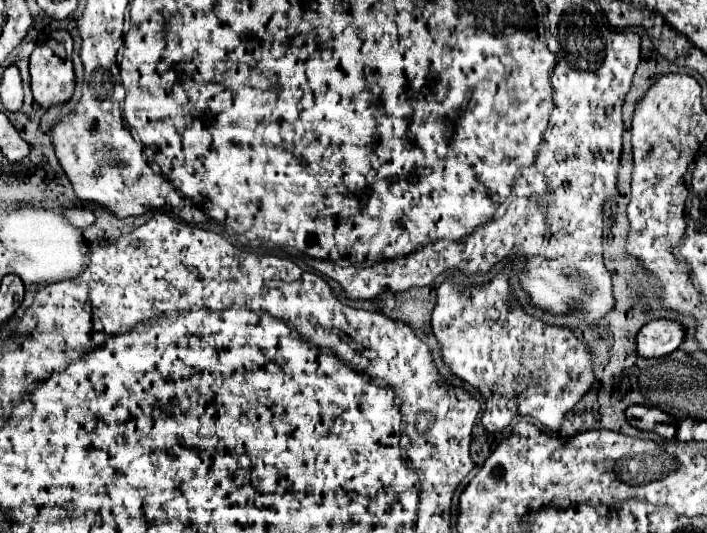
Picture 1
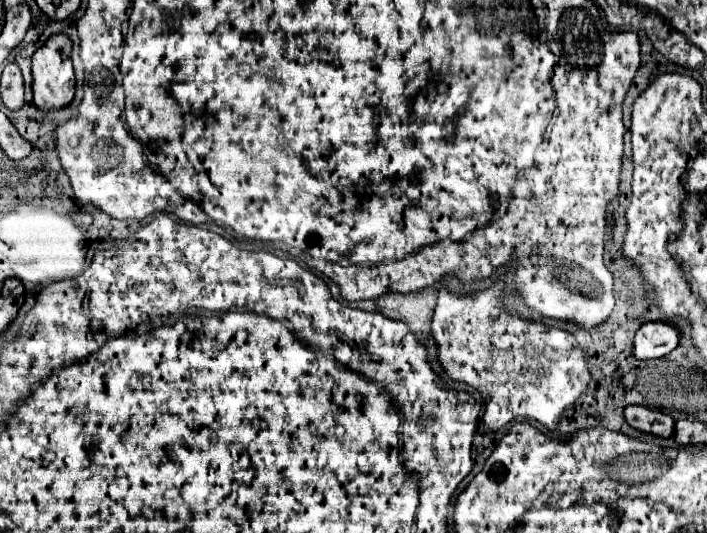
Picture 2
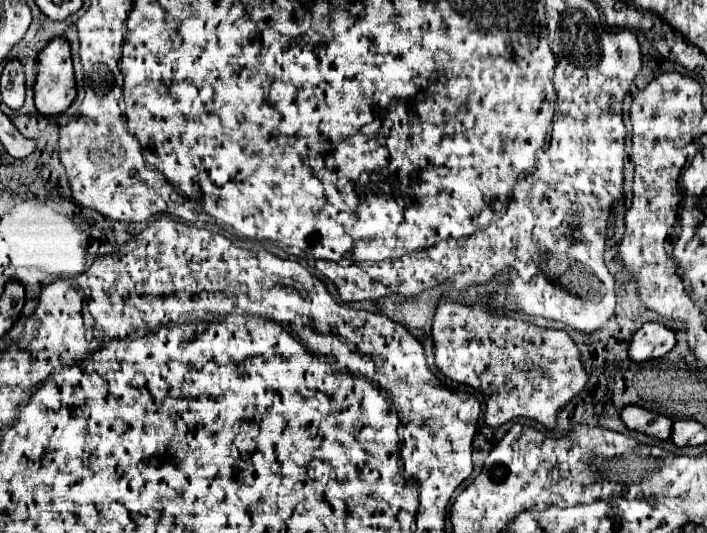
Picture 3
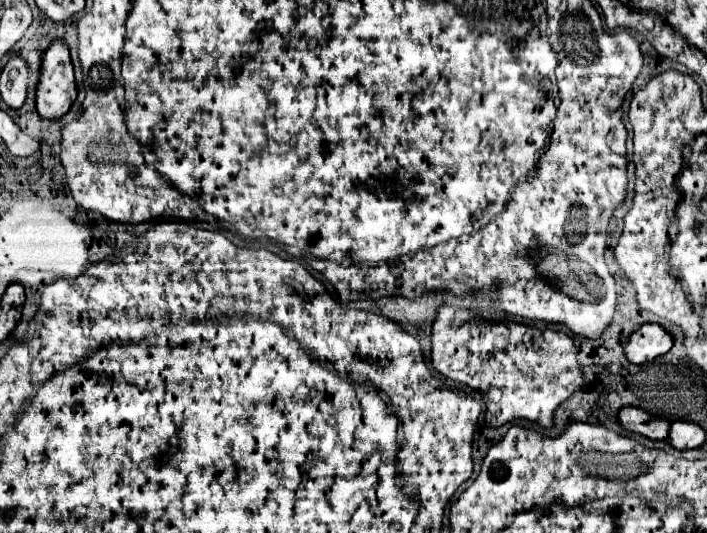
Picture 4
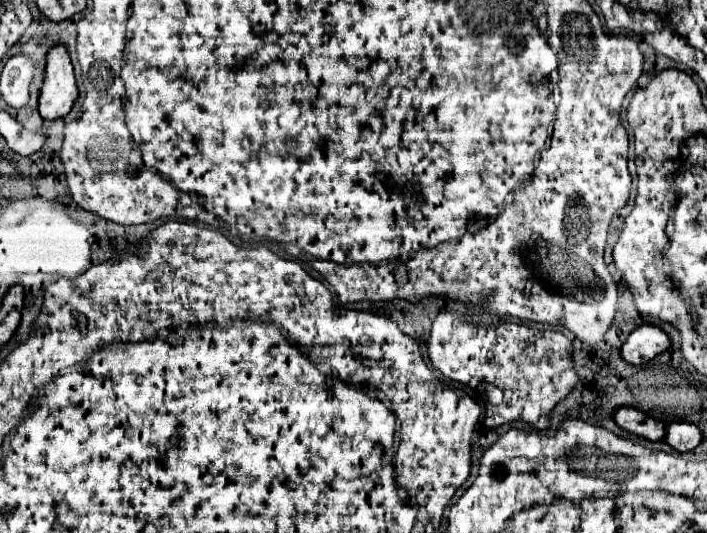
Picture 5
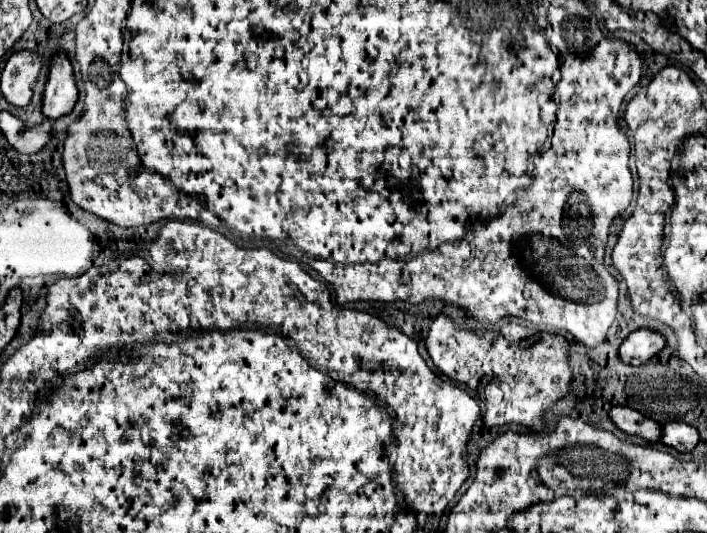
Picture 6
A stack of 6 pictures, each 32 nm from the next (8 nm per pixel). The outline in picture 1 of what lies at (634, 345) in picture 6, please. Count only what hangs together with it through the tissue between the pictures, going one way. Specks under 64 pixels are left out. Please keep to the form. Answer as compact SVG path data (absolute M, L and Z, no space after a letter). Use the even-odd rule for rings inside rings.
M652 320L636 336L636 354L640 358L660 358L674 352L684 338L684 326L670 320Z

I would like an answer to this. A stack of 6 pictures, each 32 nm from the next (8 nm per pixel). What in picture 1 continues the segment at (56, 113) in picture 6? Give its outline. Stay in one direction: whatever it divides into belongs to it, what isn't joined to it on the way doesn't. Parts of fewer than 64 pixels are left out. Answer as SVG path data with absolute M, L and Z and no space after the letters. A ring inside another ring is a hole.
M56 30L50 38L64 46L64 54L58 56L50 44L38 46L30 56L30 76L34 102L48 110L50 106L64 104L74 94L74 70L72 70L72 38L66 30Z

